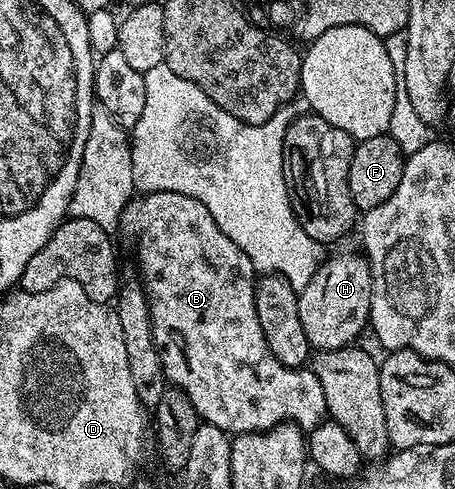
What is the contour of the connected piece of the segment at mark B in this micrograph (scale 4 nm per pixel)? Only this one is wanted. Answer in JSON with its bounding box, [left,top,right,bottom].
[119,191,326,435]

